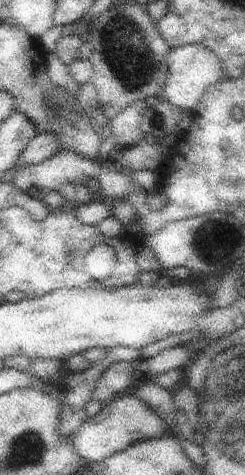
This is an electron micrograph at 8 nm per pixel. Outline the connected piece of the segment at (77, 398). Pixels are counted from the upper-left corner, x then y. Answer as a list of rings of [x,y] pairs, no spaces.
[[[118,346],[118,348],[110,348],[110,350],[106,350],[106,358],[102,360],[102,362],[96,362],[96,364],[90,364],[88,366],[88,370],[82,374],[82,386],[84,388],[78,388],[78,376],[72,376],[66,384],[68,384],[68,394],[72,394],[72,396],[66,396],[66,404],[72,408],[72,410],[76,410],[76,412],[82,412],[84,410],[84,406],[86,406],[86,400],[92,400],[90,398],[90,392],[94,392],[92,390],[92,386],[94,386],[94,382],[100,378],[100,374],[112,364],[112,362],[118,362],[118,360],[122,360],[122,362],[130,362],[130,364],[140,364],[140,360],[142,360],[142,354],[140,354],[140,350],[138,348],[126,348],[126,346]]]

